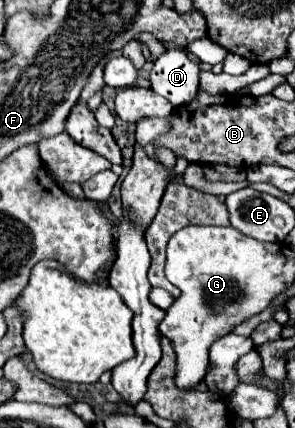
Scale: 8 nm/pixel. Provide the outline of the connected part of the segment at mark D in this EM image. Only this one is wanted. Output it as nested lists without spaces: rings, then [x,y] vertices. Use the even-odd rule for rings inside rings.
[[[166,50],[150,72],[152,90],[168,98],[174,106],[192,102],[198,94],[198,64],[192,62],[182,50]]]

